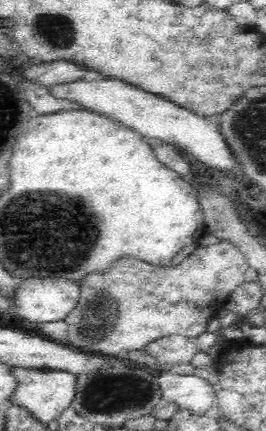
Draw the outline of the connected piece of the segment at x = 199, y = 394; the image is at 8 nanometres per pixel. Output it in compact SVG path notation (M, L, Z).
M167 367L157 376L157 381L164 400L175 402L179 408L190 412L206 412L217 398L214 387L194 373L180 375L171 372L170 367Z

